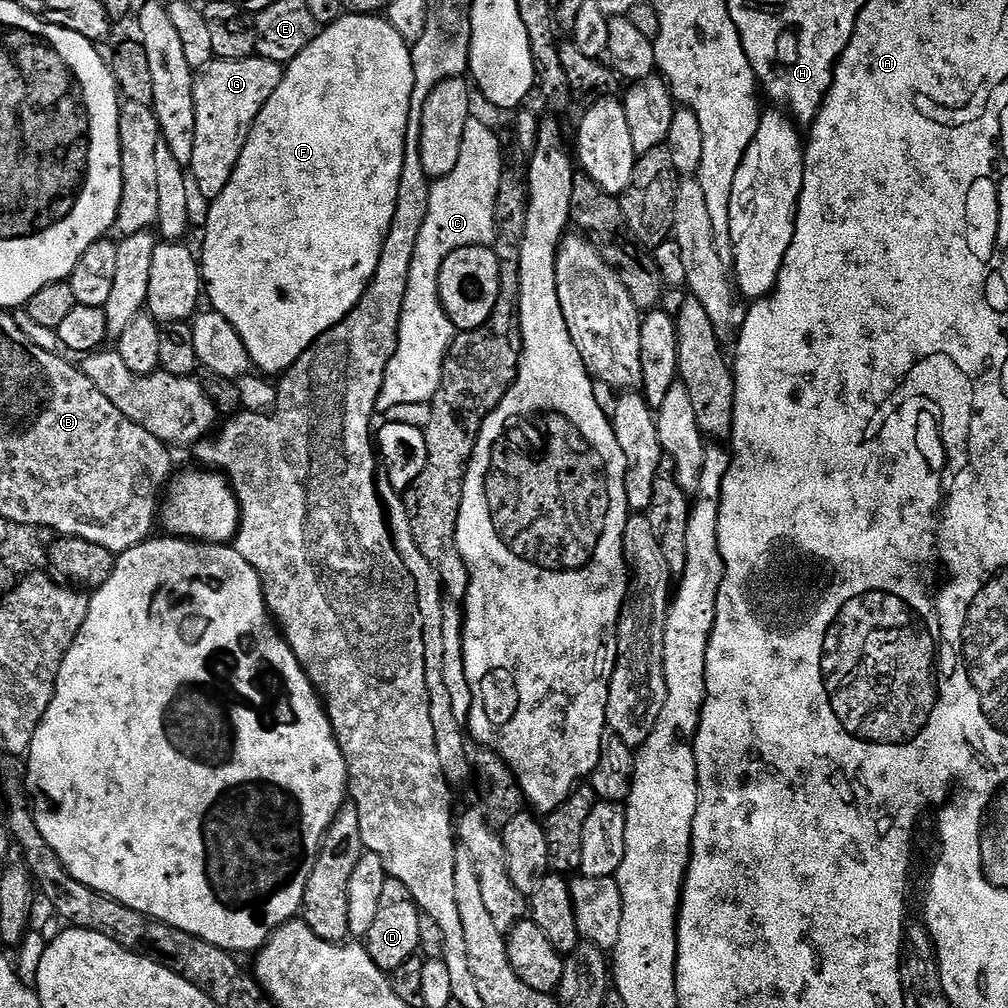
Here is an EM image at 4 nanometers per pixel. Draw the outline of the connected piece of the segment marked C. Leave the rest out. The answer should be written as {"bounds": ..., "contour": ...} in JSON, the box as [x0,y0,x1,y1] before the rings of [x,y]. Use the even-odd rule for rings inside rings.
{"bounds":[376,118,506,414],"contour":[[[469,118],[466,122],[462,150],[454,170],[435,181],[430,190],[426,218],[410,261],[410,282],[406,282],[406,302],[400,315],[396,353],[386,366],[382,390],[376,399],[376,412],[380,414],[387,414],[390,406],[406,406],[406,402],[427,404],[434,398],[442,378],[444,355],[458,332],[440,301],[442,262],[459,248],[475,244],[492,246],[496,242],[494,202],[506,171],[491,126],[476,119]]]}

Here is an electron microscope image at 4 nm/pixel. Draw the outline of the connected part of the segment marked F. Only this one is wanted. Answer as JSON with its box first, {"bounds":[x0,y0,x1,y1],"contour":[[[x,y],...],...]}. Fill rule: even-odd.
{"bounds":[202,14,414,374],"contour":[[[345,14],[338,22],[321,27],[316,37],[284,68],[284,76],[278,82],[278,90],[270,94],[266,106],[253,122],[250,134],[246,138],[246,146],[242,146],[242,154],[236,163],[230,182],[226,182],[226,190],[211,201],[208,210],[208,221],[204,223],[204,256],[202,252],[202,280],[206,285],[206,296],[212,299],[211,307],[242,338],[248,351],[248,357],[261,373],[276,372],[283,374],[308,347],[326,330],[330,330],[362,298],[370,278],[374,278],[374,270],[378,270],[378,258],[382,258],[382,246],[386,242],[386,234],[390,234],[390,222],[394,222],[394,210],[398,202],[398,178],[402,178],[402,162],[406,146],[406,130],[410,118],[410,102],[414,94],[414,66],[412,65],[412,49],[409,41],[394,30],[387,18],[380,14]]]}

